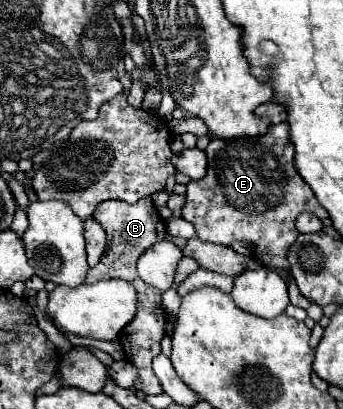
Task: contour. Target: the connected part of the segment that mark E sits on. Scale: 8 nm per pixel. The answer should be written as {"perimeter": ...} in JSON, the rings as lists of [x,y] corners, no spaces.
{"perimeter":[[[283,121],[279,125],[273,125],[265,135],[253,137],[253,139],[231,139],[223,141],[213,137],[211,143],[205,149],[207,153],[207,175],[201,181],[189,181],[187,193],[185,193],[185,205],[183,205],[183,219],[195,225],[197,237],[201,241],[211,241],[219,245],[231,245],[237,239],[249,241],[255,251],[253,257],[267,269],[273,271],[287,271],[289,273],[289,261],[287,251],[297,239],[295,219],[299,213],[319,213],[321,219],[327,217],[327,211],[317,203],[315,193],[311,187],[301,179],[301,175],[295,169],[293,163],[293,143],[289,139],[289,123]]]}

